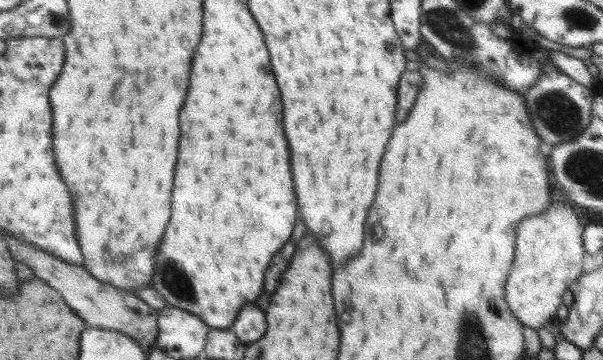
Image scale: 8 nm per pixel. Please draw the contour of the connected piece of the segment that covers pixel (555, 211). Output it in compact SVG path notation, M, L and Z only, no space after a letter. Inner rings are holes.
M563 198L551 203L544 212L523 218L518 225L514 262L506 279L506 302L523 325L538 330L546 324L550 325L552 317L557 316L556 311L562 304L564 292L569 290L575 280L583 274L582 259L586 253L583 247L584 227L574 208Z

